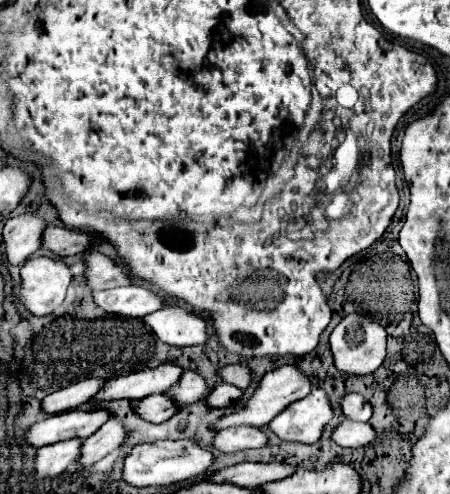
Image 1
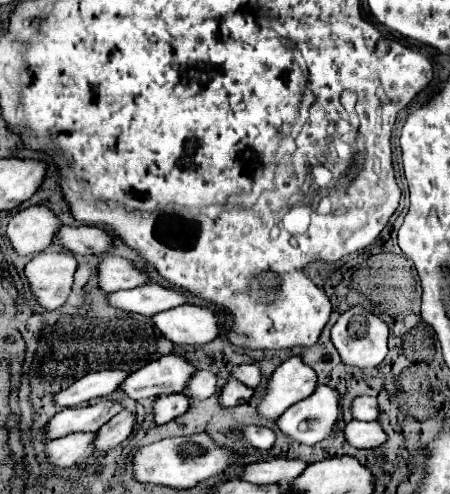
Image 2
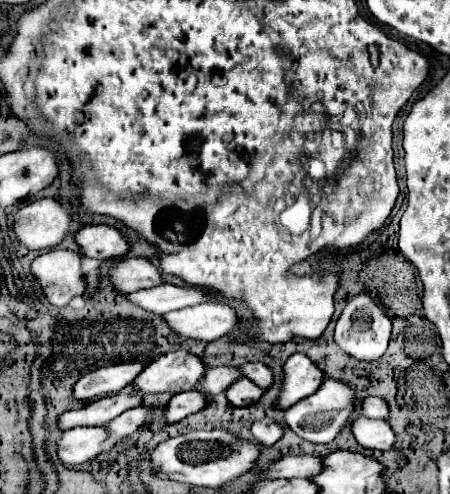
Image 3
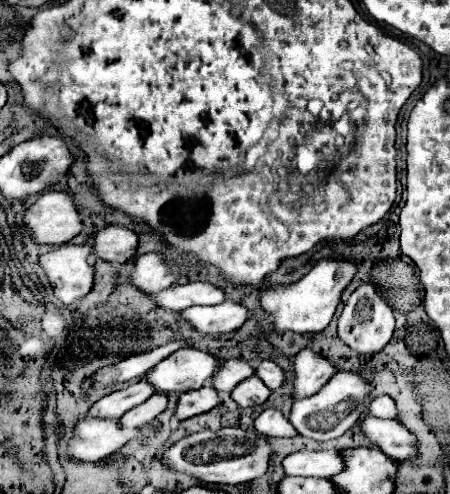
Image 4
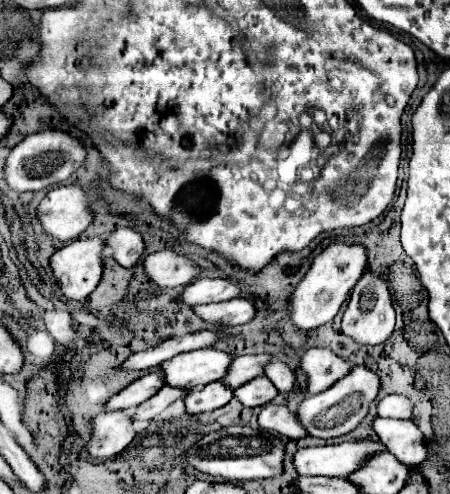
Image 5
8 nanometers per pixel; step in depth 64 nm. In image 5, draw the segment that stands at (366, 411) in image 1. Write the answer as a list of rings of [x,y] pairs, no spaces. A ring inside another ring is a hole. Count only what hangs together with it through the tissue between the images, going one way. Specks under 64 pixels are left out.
[[[392,394],[380,400],[378,404],[380,418],[400,418],[400,420],[414,420],[414,404],[408,396]]]

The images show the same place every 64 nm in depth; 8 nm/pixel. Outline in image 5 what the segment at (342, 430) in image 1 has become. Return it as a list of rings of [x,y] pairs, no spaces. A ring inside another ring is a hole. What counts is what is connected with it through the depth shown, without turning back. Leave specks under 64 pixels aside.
[[[376,418],[374,432],[382,444],[392,452],[400,462],[420,466],[428,458],[428,446],[420,428],[412,420],[388,420]]]

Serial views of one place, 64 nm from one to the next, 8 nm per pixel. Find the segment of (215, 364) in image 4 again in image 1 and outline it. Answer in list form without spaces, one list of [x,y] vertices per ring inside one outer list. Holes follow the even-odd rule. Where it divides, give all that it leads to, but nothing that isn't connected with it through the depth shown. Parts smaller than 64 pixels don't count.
[[[176,362],[160,364],[160,368],[152,368],[152,372],[136,372],[132,376],[118,376],[110,380],[104,390],[96,394],[96,400],[142,400],[144,396],[162,394],[174,388],[182,376],[184,368]]]

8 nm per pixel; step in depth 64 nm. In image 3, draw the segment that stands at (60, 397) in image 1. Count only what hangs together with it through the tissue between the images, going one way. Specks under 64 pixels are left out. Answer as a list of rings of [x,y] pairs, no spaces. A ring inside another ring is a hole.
[[[116,364],[98,368],[86,376],[82,376],[74,386],[74,396],[78,400],[94,400],[100,396],[116,394],[136,378],[144,364]]]

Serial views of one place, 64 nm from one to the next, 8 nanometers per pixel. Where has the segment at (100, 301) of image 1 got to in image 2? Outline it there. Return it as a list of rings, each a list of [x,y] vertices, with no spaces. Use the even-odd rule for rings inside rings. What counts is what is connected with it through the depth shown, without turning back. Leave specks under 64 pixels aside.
[[[146,284],[146,286],[132,288],[132,290],[112,292],[108,300],[112,306],[120,310],[138,312],[144,316],[154,316],[156,312],[164,312],[168,308],[188,304],[186,292],[180,292],[178,288],[172,288],[172,286],[164,288],[160,284]]]

